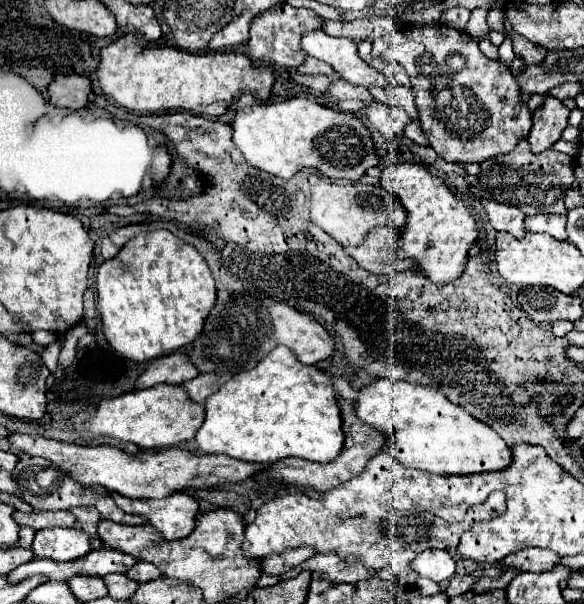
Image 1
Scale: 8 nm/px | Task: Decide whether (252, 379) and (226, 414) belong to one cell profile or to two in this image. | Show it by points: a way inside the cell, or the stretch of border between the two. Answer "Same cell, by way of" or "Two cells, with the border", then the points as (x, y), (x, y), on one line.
Same cell, by way of (237, 397)

